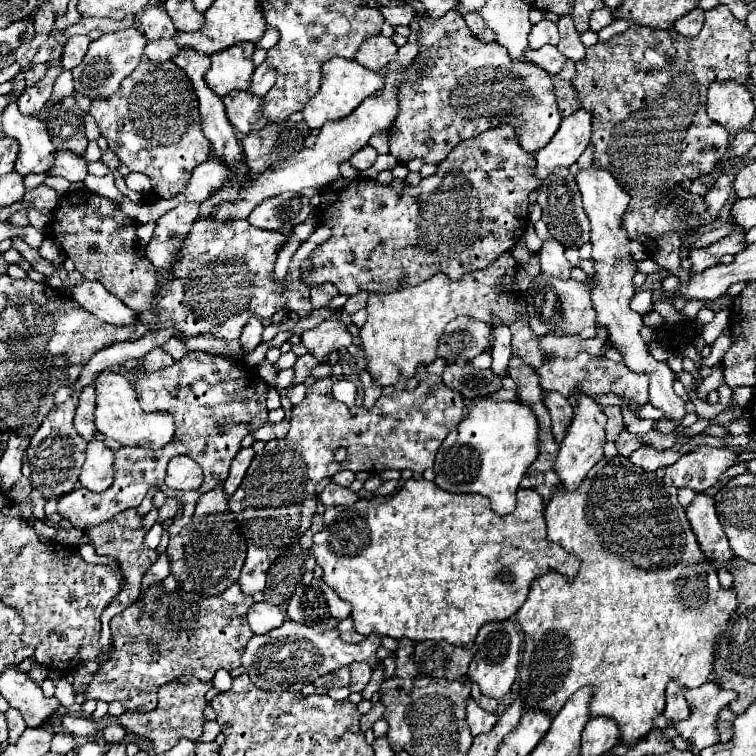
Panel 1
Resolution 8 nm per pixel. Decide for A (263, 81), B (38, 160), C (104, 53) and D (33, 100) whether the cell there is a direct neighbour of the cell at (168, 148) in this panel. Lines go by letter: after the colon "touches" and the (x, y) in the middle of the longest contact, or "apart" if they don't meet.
A: apart
B: apart
C: touches (120, 83)
D: apart

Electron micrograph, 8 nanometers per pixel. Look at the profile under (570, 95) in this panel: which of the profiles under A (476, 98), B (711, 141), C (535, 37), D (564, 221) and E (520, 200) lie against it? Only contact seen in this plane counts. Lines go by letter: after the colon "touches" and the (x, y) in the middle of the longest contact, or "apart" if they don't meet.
A: touches (555, 96)
B: touches (576, 94)
C: apart
D: apart
E: apart

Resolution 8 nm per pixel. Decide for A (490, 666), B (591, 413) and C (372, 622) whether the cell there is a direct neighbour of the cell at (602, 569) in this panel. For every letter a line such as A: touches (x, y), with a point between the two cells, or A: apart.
A: touches (522, 644)
B: touches (582, 479)
C: touches (526, 595)

